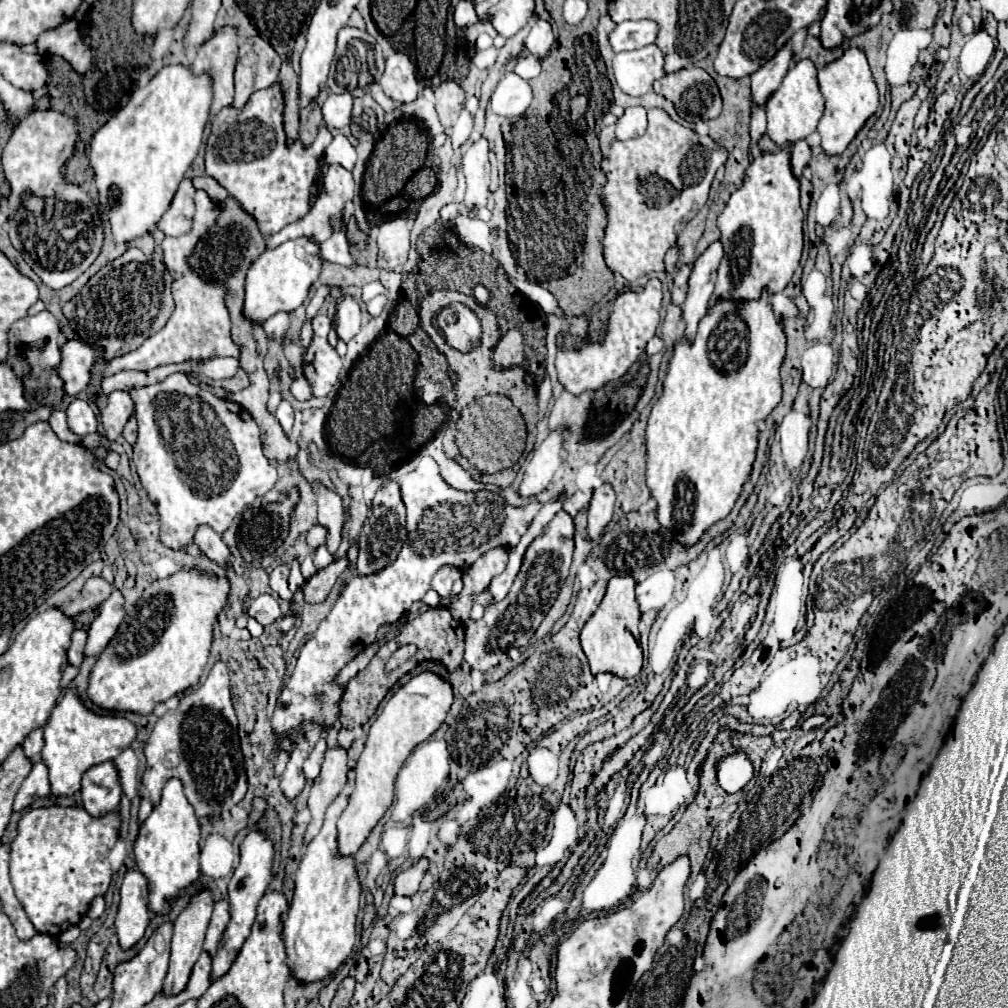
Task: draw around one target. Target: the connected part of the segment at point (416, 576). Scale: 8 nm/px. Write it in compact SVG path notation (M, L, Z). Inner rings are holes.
M421 458L417 470L407 474L401 482L401 494L407 508L407 538L395 562L383 570L367 576L355 576L333 610L325 616L317 632L305 642L297 658L295 670L285 684L275 714L271 718L273 734L279 750L293 752L297 738L303 736L303 724L315 722L321 730L333 728L339 720L339 704L345 686L335 682L339 670L351 662L361 650L375 642L379 626L395 622L403 610L419 602L431 588L431 580L441 566L455 566L467 570L491 548L513 548L541 510L539 502L525 508L509 506L493 492L459 492L449 488L439 476L439 466L433 458Z

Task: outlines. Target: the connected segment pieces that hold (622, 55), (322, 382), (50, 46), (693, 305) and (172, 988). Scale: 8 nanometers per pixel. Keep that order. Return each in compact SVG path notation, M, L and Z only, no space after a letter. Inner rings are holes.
M651 44L631 52L619 52L613 60L613 72L619 88L629 96L643 96L653 82L665 76L665 58L659 46Z
M317 314L312 320L312 326L313 338L311 344L309 344L309 348L307 348L307 352L305 352L303 364L307 366L305 368L305 378L307 378L307 382L313 388L313 396L321 398L321 396L327 396L335 388L335 384L339 384L339 374L344 370L345 359L337 354L337 350L327 340L327 332L329 332L329 320L327 320L327 316Z
M67 20L63 24L59 24L53 30L43 32L37 42L37 52L43 54L57 54L63 56L65 60L69 60L69 64L79 72L85 74L91 68L91 50L83 44L81 34L77 30L77 22L75 20Z
M713 242L695 262L691 278L689 278L689 292L687 300L681 306L683 320L685 320L685 340L693 342L699 320L707 314L707 300L715 286L715 270L719 266L719 258L723 258L723 248L719 242Z
M201 890L191 902L189 906L177 916L177 920L173 922L173 940L171 940L171 962L169 962L169 972L163 984L163 992L169 996L177 996L179 992L185 990L193 964L197 962L199 954L203 952L203 938L205 938L205 930L211 918L211 910L213 910L213 900L211 894L207 890Z

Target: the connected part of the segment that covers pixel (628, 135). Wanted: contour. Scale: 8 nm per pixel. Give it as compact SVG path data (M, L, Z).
M643 106L627 108L623 118L617 122L617 138L619 140L631 140L645 134L647 128L647 110Z

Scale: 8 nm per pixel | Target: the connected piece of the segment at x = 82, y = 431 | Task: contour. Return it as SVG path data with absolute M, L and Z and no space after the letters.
M73 400L69 404L67 420L69 420L69 430L75 432L77 436L85 436L97 430L97 416L85 400Z

